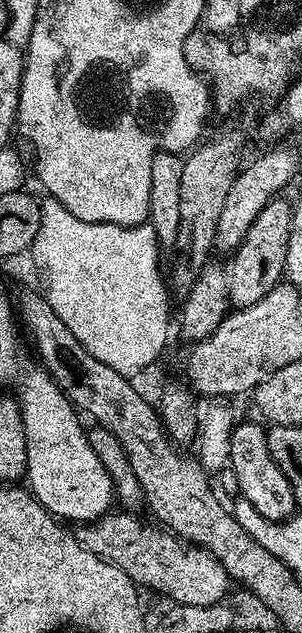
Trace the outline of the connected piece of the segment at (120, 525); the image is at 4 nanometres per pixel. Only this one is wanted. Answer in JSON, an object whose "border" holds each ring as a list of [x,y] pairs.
{"border":[[[108,514],[78,529],[77,539],[97,558],[116,564],[137,586],[160,588],[172,596],[175,604],[213,606],[224,599],[229,585],[227,571],[206,548],[192,546],[170,530],[150,528],[133,516]]]}

